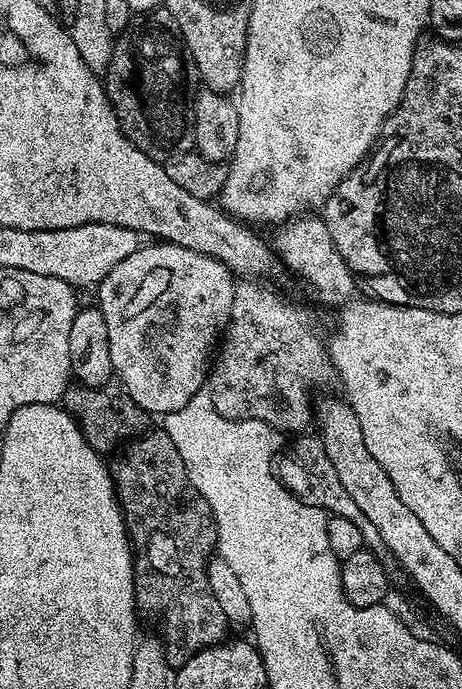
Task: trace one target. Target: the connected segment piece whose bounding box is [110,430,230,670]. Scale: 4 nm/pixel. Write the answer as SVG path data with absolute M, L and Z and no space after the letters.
M149 430L135 437L123 452L124 456L115 457L116 465L113 463L110 471L120 500L120 513L128 525L128 541L132 544L136 607L143 615L145 612L148 616L160 616L164 623L164 653L169 669L175 670L194 658L196 652L221 643L229 635L228 619L222 614L222 606L218 606L218 598L214 598L208 581L209 557L216 548L216 521L206 498L190 482L178 450L164 431Z

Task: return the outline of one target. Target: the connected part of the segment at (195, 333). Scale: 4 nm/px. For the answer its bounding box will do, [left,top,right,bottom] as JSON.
[98,242,235,414]

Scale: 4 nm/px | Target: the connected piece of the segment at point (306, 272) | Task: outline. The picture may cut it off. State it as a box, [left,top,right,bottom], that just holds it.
[270,214,357,305]

